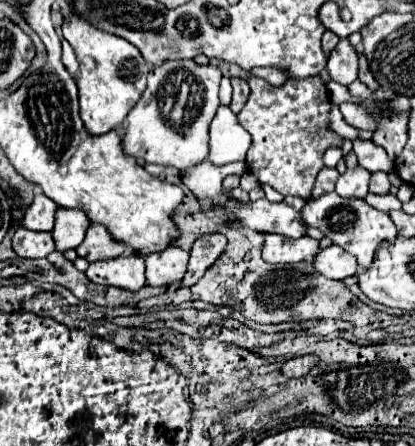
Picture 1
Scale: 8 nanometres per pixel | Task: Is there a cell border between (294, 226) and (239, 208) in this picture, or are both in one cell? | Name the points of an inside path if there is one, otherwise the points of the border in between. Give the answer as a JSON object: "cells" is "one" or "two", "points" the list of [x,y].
{"cells":"one","points":[[285,228],[275,212],[245,212]]}

